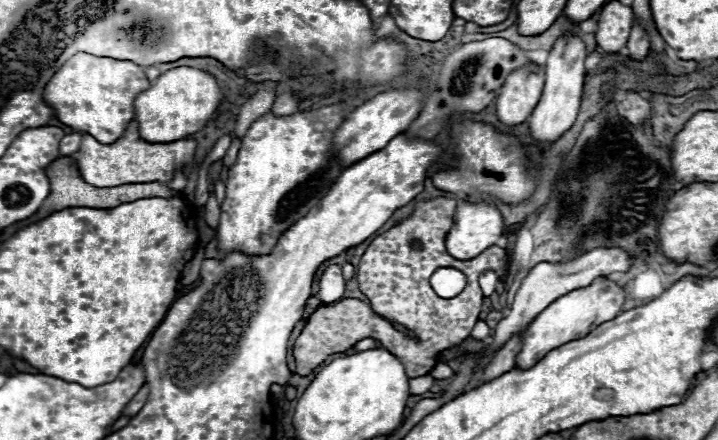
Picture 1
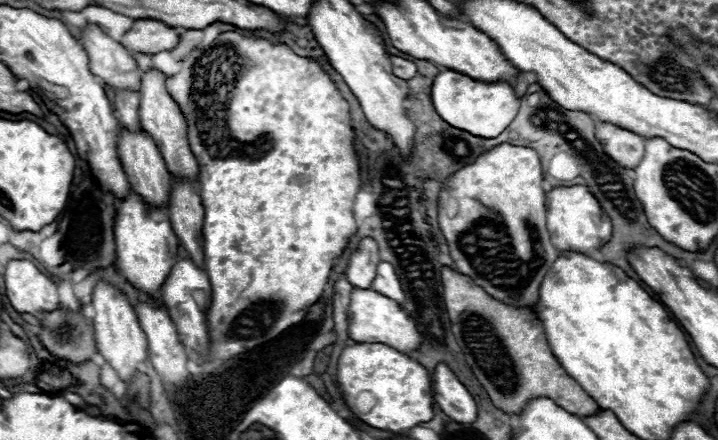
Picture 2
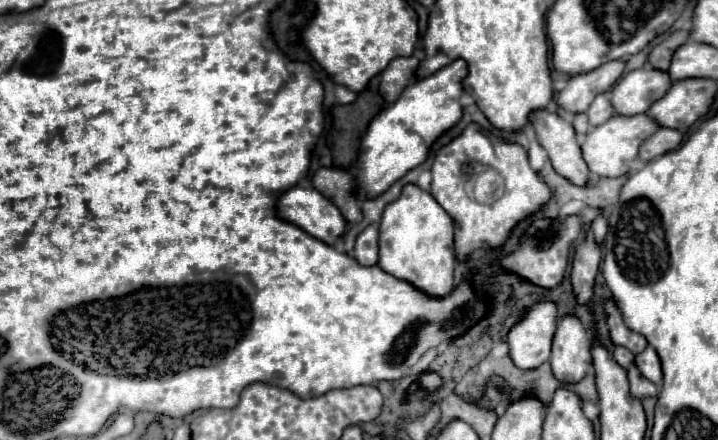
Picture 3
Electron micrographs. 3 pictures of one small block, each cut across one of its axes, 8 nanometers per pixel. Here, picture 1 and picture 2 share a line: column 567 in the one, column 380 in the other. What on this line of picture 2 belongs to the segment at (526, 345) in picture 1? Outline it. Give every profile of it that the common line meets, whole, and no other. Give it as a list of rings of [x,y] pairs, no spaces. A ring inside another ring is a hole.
[[[352,290],[350,310],[348,310],[348,334],[356,342],[384,342],[402,354],[410,354],[420,346],[420,332],[416,330],[414,318],[400,308],[394,300],[374,292],[374,290]]]

